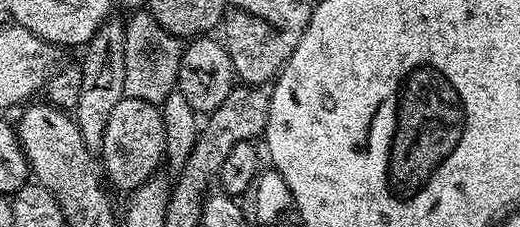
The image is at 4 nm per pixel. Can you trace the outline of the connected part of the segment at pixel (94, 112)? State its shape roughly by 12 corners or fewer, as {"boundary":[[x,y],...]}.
{"boundary":[[109,18],[83,48],[74,118],[103,152],[106,121],[125,99],[123,22]]}

